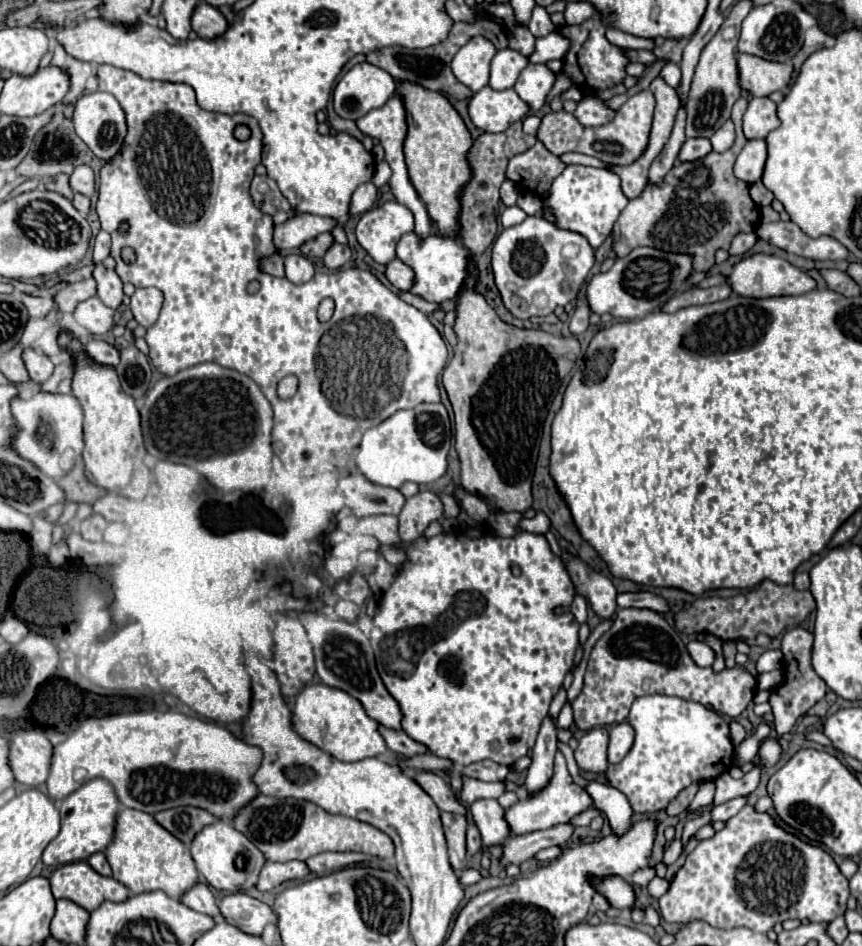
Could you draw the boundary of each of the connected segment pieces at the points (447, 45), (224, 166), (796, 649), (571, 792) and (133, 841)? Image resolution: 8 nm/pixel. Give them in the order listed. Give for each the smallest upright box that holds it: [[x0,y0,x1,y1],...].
[[366,16,508,100],[96,66,448,476],[770,628,828,737],[504,752,592,836],[104,810,198,898]]

